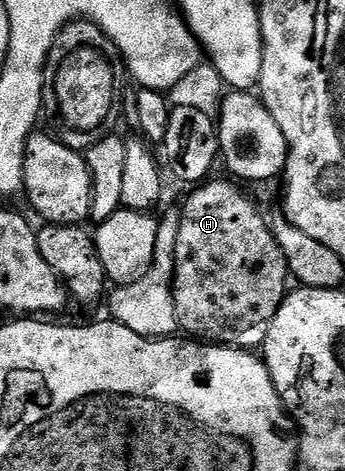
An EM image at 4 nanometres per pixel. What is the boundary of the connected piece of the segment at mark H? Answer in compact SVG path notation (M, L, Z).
M212 178L207 182L201 183L199 186L193 187L189 192L192 193L185 198L184 204L182 203L182 207L180 208L181 224L178 226L178 242L176 243L174 274L172 275L171 287L179 331L201 342L222 344L226 348L259 349L263 345L266 334L270 330L270 322L274 322L274 318L278 314L284 297L290 288L290 273L284 252L278 246L275 238L272 237L272 229L269 221L264 221L264 216L260 213L259 206L242 189L235 188L232 184L227 184L224 178Z

